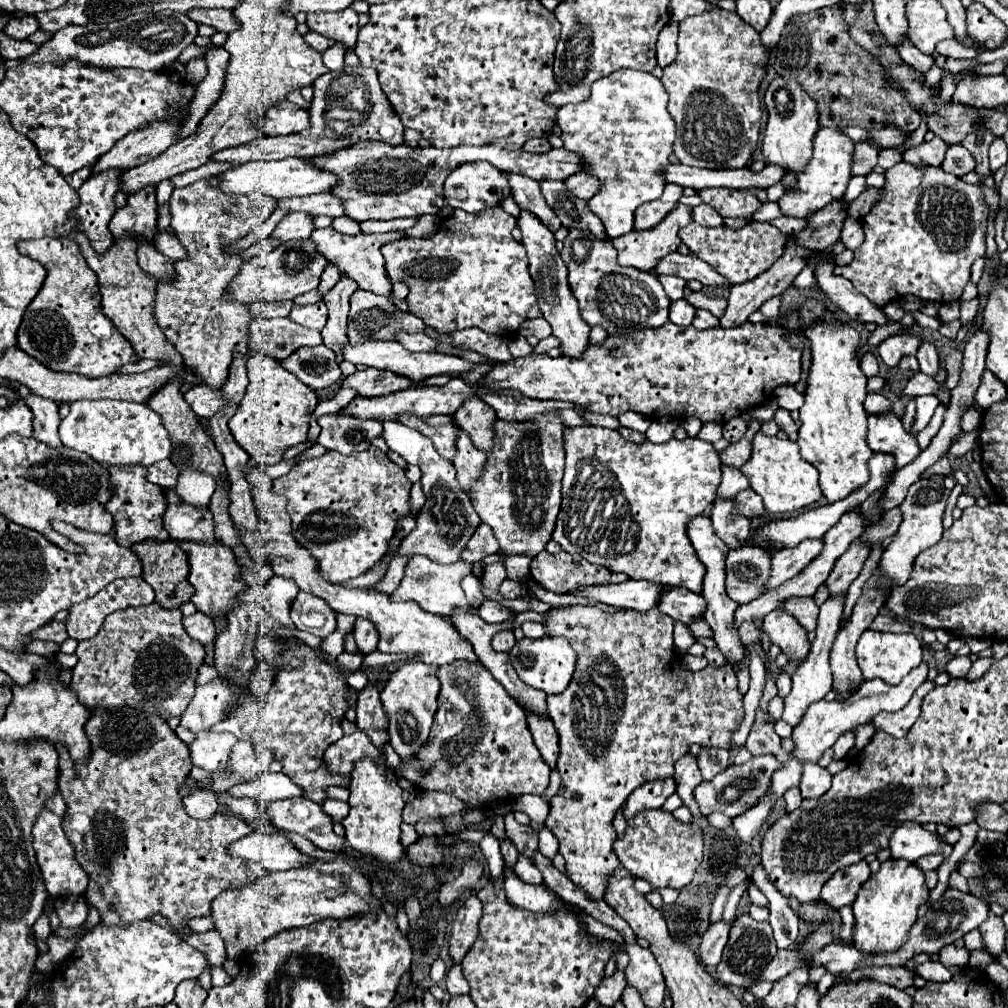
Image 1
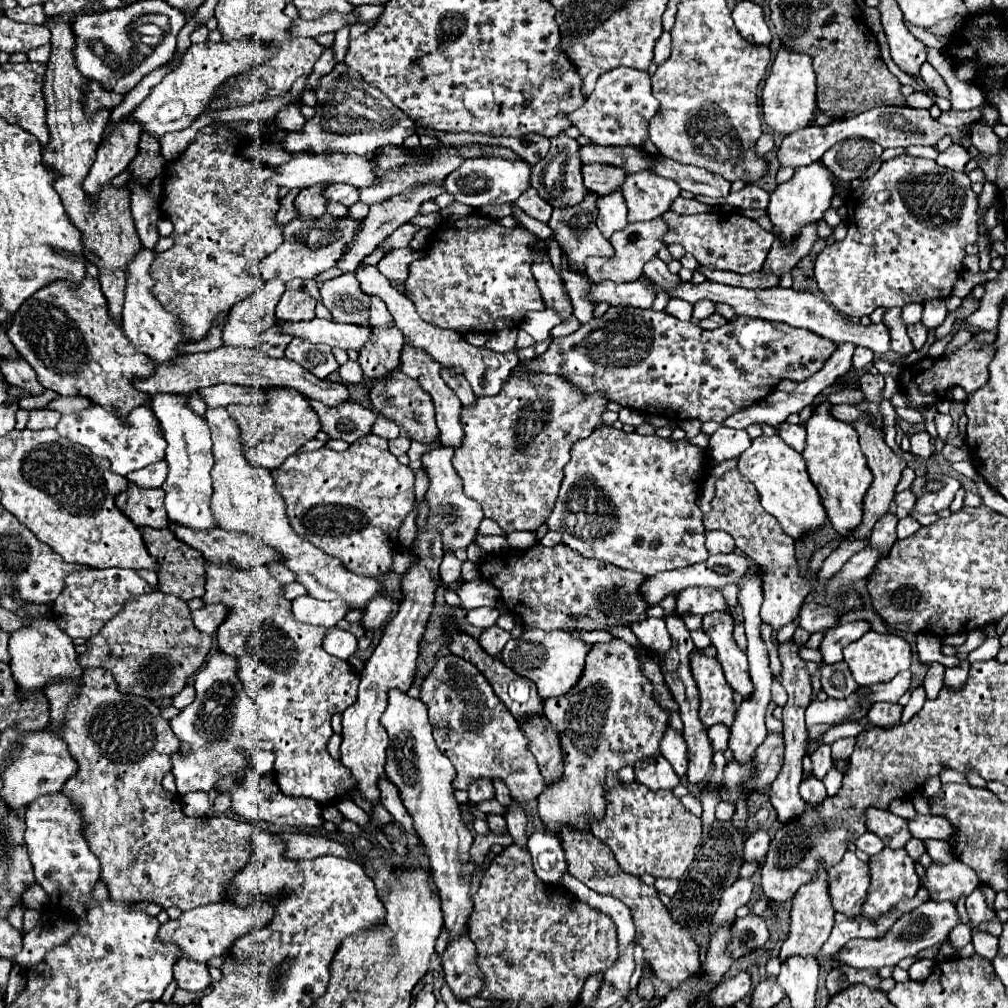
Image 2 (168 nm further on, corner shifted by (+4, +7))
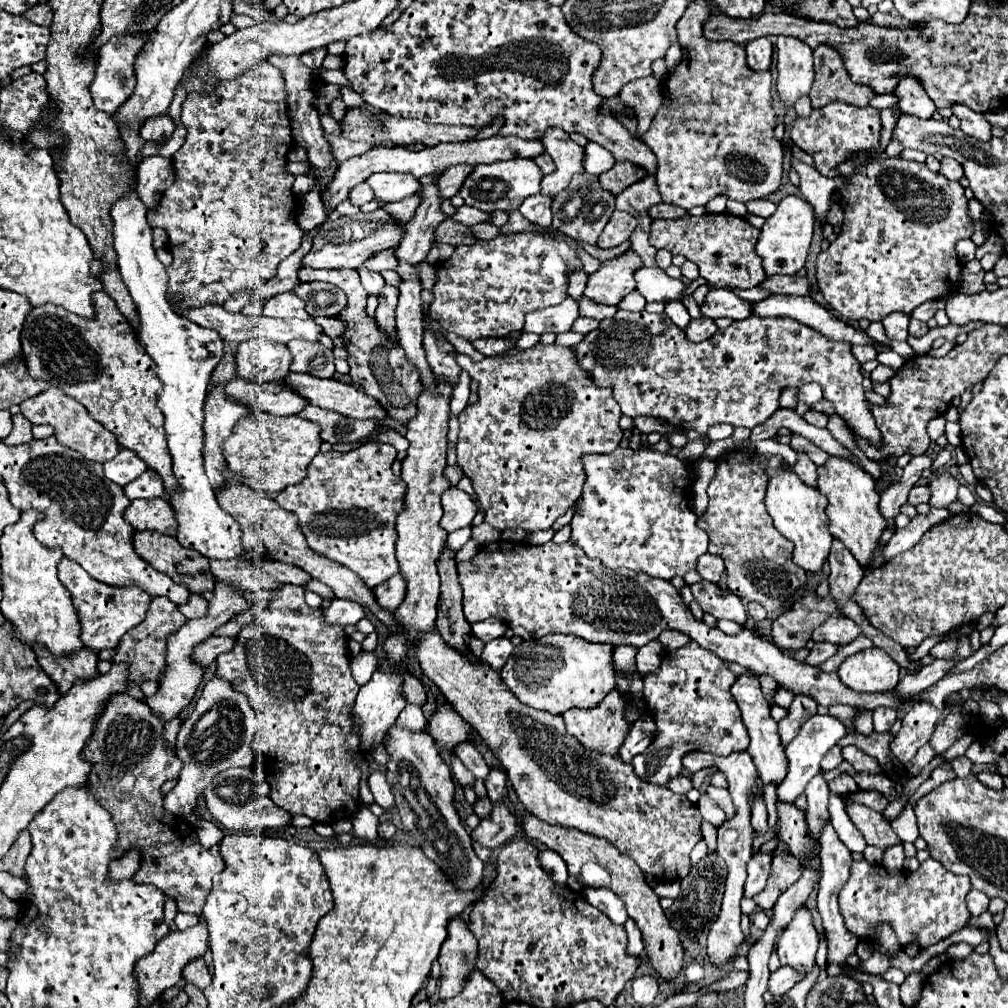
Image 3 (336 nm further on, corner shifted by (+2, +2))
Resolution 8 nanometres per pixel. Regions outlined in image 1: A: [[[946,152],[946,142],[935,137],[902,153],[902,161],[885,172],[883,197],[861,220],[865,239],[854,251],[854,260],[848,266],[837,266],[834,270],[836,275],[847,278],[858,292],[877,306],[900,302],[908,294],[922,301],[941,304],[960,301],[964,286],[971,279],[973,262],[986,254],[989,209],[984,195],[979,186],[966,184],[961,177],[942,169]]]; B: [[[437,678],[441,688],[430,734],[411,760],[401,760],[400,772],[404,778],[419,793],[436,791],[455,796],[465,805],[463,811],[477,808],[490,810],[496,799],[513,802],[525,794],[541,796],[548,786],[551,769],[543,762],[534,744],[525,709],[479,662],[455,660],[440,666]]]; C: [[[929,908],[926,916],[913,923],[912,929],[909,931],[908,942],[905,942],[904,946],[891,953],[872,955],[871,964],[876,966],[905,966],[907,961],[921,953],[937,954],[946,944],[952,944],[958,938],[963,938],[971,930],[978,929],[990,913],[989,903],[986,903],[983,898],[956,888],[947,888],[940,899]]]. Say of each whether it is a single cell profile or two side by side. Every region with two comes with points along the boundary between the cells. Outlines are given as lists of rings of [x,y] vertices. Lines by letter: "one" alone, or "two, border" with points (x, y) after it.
A: two, border (902, 161), (916, 166), (934, 165), (940, 167)
B: one
C: one

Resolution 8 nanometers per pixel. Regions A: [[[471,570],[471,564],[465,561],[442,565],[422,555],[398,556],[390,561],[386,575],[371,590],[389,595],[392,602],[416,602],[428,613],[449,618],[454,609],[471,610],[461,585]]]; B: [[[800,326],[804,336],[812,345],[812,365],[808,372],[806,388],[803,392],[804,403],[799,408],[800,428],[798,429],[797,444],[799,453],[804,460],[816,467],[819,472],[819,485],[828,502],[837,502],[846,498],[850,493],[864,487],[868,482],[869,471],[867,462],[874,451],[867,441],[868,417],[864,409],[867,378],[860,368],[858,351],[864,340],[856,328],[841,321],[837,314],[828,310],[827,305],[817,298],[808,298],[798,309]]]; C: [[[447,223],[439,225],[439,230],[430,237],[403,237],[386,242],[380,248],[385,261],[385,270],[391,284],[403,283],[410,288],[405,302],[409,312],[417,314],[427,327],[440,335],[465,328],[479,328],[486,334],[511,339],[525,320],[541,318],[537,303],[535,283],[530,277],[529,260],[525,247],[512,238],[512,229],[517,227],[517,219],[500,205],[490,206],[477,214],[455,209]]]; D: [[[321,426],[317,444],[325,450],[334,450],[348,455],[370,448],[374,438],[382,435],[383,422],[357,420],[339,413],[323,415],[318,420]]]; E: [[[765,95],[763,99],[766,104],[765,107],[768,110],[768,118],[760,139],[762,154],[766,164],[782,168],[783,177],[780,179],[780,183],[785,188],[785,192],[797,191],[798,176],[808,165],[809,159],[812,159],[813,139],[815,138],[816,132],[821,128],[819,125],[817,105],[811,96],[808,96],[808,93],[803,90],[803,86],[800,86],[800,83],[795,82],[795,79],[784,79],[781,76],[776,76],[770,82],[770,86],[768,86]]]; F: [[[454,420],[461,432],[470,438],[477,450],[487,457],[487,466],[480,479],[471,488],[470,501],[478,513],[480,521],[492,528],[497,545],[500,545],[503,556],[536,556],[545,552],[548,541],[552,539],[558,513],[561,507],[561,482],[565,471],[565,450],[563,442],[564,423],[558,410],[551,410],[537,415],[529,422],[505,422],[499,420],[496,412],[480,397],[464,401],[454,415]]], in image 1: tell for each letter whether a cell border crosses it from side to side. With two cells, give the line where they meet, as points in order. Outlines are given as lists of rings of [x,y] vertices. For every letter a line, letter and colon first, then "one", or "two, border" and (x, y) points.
A: two, border (411, 556), (403, 568), (401, 580), (390, 596)
B: one
C: one
D: one
E: one
F: two, border (498, 418), (492, 427), (495, 430), (493, 445), (491, 454), (487, 457)

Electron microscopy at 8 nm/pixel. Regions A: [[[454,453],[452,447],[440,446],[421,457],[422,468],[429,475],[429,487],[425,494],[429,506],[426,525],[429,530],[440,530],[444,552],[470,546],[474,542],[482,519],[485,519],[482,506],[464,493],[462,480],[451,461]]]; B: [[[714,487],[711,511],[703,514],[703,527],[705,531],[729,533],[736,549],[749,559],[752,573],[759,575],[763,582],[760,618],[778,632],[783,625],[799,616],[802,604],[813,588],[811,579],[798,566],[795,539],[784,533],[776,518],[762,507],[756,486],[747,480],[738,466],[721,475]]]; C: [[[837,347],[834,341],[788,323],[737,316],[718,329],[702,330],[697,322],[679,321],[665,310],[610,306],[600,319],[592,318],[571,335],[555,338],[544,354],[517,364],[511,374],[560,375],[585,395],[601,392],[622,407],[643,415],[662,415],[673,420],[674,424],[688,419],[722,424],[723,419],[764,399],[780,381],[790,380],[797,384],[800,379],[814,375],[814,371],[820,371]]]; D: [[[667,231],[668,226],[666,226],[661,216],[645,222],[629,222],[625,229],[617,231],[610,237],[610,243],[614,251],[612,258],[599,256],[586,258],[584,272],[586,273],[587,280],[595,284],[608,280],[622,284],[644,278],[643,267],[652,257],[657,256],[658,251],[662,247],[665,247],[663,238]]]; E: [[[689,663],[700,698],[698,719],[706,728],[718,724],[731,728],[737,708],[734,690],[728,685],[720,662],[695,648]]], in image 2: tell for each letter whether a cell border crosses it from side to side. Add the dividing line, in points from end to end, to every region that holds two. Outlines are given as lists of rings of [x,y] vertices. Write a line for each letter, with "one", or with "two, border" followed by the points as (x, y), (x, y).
A: one
B: one
C: one
D: one
E: one

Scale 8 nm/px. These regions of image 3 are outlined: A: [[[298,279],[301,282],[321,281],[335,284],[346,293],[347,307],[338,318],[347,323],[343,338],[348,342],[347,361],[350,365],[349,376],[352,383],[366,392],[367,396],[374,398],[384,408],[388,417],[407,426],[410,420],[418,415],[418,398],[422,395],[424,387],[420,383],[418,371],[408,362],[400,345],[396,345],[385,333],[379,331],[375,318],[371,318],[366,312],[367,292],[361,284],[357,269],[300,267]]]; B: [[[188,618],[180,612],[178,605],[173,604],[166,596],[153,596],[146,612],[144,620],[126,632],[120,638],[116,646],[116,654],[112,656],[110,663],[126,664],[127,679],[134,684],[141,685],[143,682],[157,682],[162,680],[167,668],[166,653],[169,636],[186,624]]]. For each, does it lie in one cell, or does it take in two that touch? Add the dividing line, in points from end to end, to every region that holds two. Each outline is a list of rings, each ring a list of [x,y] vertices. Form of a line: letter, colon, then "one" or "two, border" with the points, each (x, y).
A: one
B: one

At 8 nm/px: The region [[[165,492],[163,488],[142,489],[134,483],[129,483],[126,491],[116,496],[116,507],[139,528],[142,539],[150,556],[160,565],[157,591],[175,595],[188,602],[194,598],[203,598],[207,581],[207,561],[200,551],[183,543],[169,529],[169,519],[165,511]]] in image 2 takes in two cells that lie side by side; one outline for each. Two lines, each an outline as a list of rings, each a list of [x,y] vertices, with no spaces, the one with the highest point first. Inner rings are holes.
[[[129,483],[126,491],[116,496],[116,507],[130,519],[136,527],[152,529],[169,528],[165,511],[165,492],[163,488],[142,489]]]
[[[140,527],[139,530],[148,553],[160,565],[157,573],[157,591],[175,595],[186,602],[196,597],[203,598],[207,581],[207,561],[204,560],[204,556],[200,554],[200,551],[196,551],[196,549],[189,547],[187,543],[180,541],[169,528]]]

